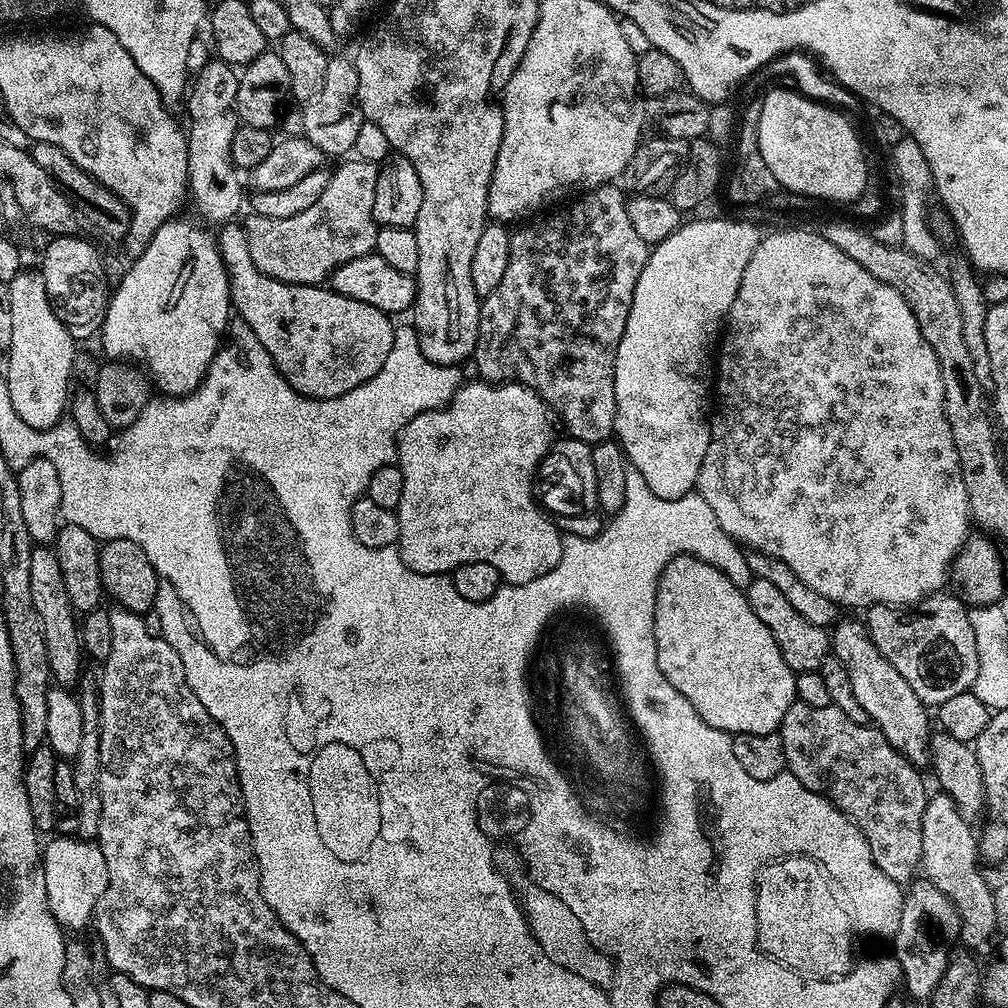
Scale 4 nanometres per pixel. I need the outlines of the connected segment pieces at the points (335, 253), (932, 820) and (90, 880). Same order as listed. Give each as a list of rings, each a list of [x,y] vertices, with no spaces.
[[[348,158],[343,161],[340,172],[332,172],[326,182],[326,190],[310,206],[310,210],[302,210],[302,214],[294,214],[291,218],[266,218],[255,214],[243,221],[246,242],[250,246],[250,258],[254,258],[254,266],[262,274],[272,276],[287,284],[315,284],[327,281],[332,271],[354,258],[369,255],[376,247],[375,220],[371,219],[374,210],[374,190],[376,189],[377,165],[359,158]]]
[[[942,791],[929,795],[924,813],[922,814],[922,872],[926,879],[942,893],[960,916],[959,943],[964,943],[973,953],[984,952],[993,947],[994,937],[997,935],[996,915],[994,914],[994,898],[990,884],[984,881],[982,873],[976,869],[976,863],[981,863],[980,846],[977,833],[972,832],[973,825],[962,814],[958,814],[958,806]]]
[[[61,835],[55,839],[49,844],[47,841],[42,852],[50,910],[58,918],[69,916],[72,920],[84,920],[88,916],[89,919],[95,913],[98,898],[102,898],[108,885],[106,858],[99,843]]]

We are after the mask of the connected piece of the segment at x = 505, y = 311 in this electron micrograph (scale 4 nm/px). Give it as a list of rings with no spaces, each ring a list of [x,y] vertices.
[[[615,183],[602,184],[583,195],[569,208],[536,218],[541,220],[521,223],[521,228],[512,232],[506,275],[498,282],[494,294],[483,297],[480,306],[474,361],[481,381],[489,384],[515,382],[533,388],[548,403],[571,439],[594,445],[613,439],[616,431],[616,351],[626,330],[634,286],[638,286],[650,246],[634,231],[628,200]]]

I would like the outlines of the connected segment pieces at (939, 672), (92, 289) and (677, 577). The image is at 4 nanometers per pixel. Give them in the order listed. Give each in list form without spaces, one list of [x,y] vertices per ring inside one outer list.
[[[941,590],[926,597],[918,604],[897,606],[895,604],[875,604],[867,609],[866,627],[868,637],[882,650],[882,658],[910,682],[910,690],[918,694],[925,706],[938,706],[946,702],[946,698],[954,698],[954,694],[969,691],[978,678],[978,646],[974,646],[974,630],[970,627],[968,608],[959,595],[947,596],[947,591]]]
[[[80,234],[52,236],[49,241],[44,248],[42,273],[53,312],[76,342],[81,342],[87,336],[95,337],[104,322],[104,309],[110,303],[110,285],[104,277],[102,252],[90,241],[83,240]]]
[[[697,556],[672,557],[660,575],[654,606],[654,642],[658,650],[658,670],[662,670],[666,682],[694,706],[702,722],[718,730],[729,734],[770,734],[779,729],[786,710],[797,703],[796,673],[786,666],[778,642],[774,642],[774,634],[770,634],[758,614],[750,610],[745,589]]]

